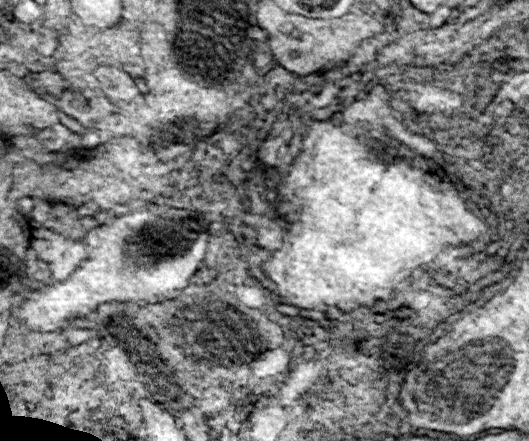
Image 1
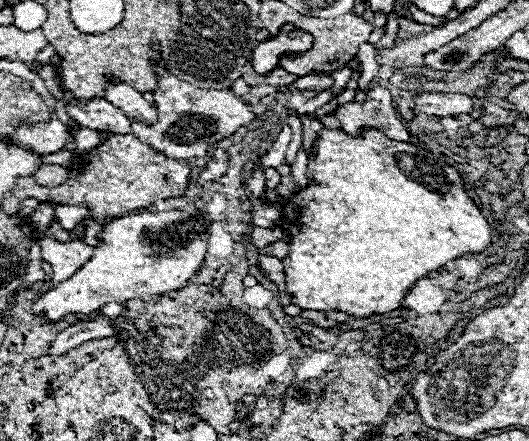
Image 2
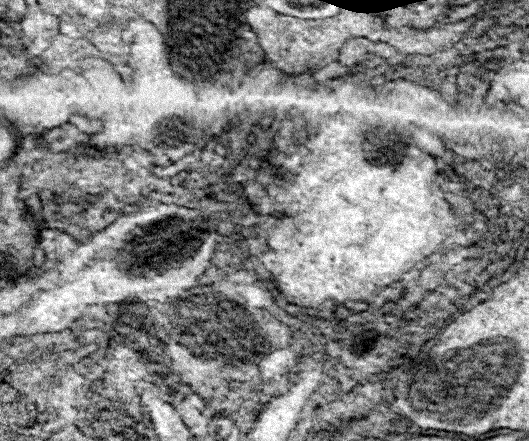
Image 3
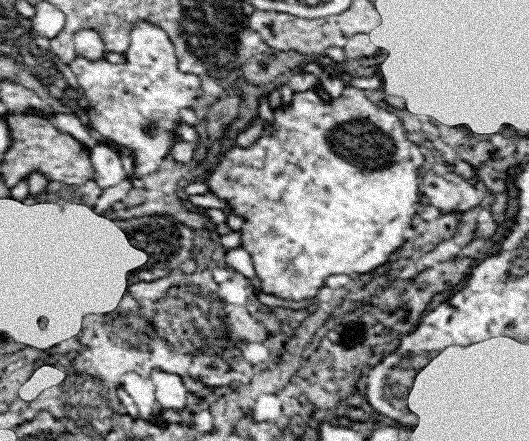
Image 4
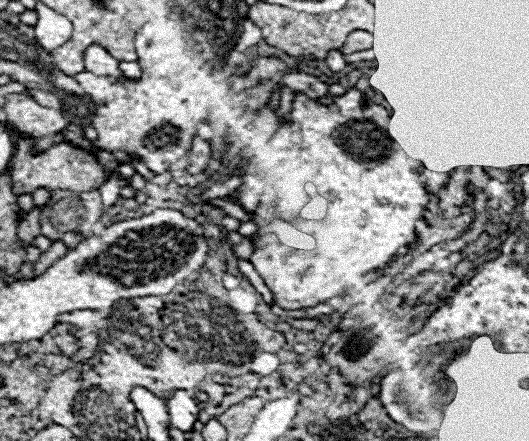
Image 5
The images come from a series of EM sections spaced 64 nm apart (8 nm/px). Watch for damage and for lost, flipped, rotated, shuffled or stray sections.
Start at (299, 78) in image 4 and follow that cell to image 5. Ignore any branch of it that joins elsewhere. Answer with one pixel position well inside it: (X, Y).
(301, 83)

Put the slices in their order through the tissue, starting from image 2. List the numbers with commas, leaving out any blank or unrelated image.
2, 1, 3, 5, 4

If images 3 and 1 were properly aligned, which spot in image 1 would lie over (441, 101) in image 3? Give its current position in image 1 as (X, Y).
(450, 99)

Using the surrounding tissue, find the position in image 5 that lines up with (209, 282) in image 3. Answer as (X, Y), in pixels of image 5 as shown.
(204, 288)

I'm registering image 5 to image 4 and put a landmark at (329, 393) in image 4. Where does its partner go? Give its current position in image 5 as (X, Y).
(333, 399)

